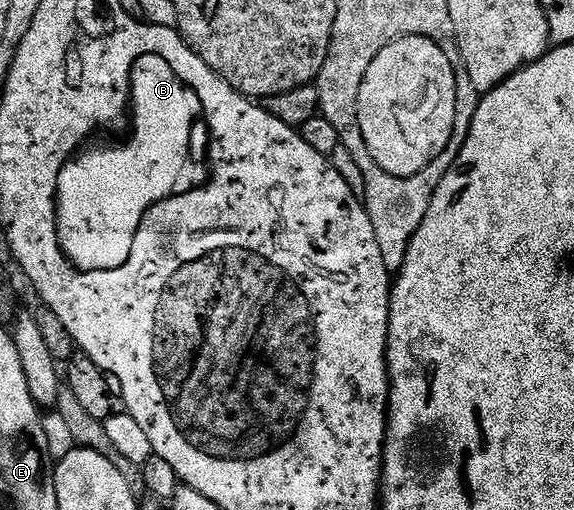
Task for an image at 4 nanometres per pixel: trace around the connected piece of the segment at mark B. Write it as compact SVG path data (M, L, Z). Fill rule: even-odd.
M140 51L140 55L136 55L136 59L128 63L128 95L124 95L124 111L120 111L120 119L116 119L116 123L96 123L96 127L92 127L92 131L88 131L88 135L84 135L84 139L80 139L80 143L72 147L74 161L61 165L60 171L56 171L56 187L52 187L52 223L56 223L56 243L60 243L64 251L72 247L72 267L76 267L80 275L108 275L108 271L120 271L120 267L128 267L128 263L132 263L132 251L136 251L136 239L140 239L140 231L144 231L144 223L148 223L148 215L152 215L156 207L164 207L164 203L172 203L172 199L184 199L184 195L196 195L196 191L208 191L208 187L216 183L216 178L212 175L216 172L216 131L210 131L211 123L212 119L208 119L208 103L200 99L200 91L196 91L196 87L192 87L192 83L188 83L188 79L184 79L184 75L180 75L180 71L176 71L176 67L172 67L172 63L168 63L168 59L160 55L160 51ZM200 142L206 145L207 167L200 163L184 163L176 175L175 169L168 167L167 151L173 147L178 154L188 155L192 146ZM131 143L136 143L140 150L137 155Z

